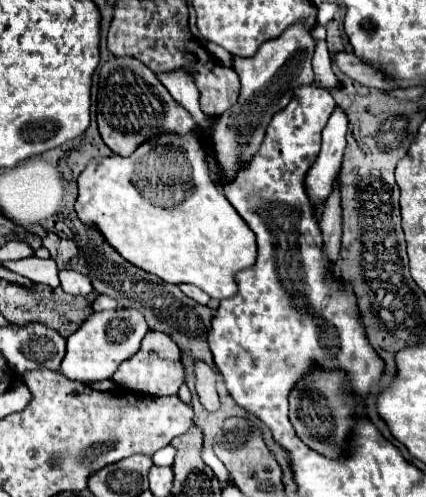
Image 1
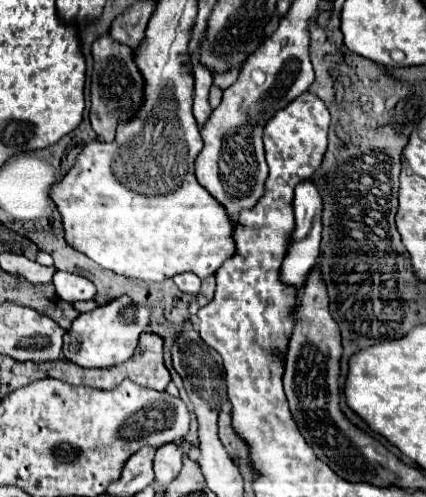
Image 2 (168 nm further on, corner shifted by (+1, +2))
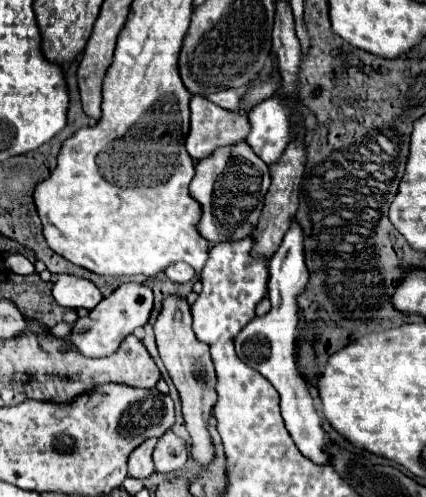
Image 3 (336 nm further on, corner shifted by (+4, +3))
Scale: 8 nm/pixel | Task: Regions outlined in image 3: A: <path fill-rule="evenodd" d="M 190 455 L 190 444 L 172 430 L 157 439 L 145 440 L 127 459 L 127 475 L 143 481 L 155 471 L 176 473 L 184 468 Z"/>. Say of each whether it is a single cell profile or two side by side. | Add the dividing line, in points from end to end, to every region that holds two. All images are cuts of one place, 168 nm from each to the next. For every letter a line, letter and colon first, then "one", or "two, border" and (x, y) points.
A: two, border (157, 439), (152, 451), (152, 461), (155, 470)

